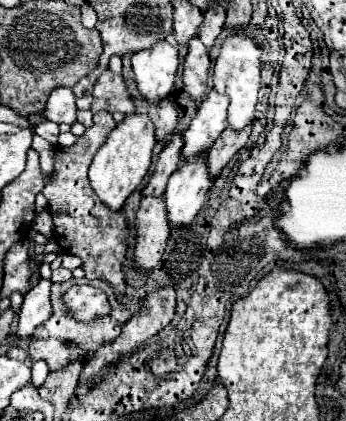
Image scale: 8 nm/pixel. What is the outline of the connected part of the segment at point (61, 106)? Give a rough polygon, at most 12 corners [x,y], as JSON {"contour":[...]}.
{"contour":[[72,88],[52,90],[44,114],[56,124],[76,122]]}

